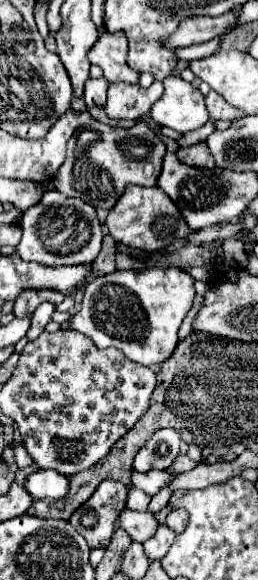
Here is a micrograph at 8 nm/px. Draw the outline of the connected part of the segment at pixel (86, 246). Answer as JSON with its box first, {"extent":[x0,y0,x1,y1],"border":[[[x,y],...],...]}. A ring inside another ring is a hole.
{"extent":[18,191,102,267],"border":[[[46,191],[34,207],[22,215],[22,239],[18,243],[18,255],[24,261],[36,261],[48,267],[84,265],[92,263],[100,253],[102,231],[96,209],[80,199],[68,199],[58,191]]]}

